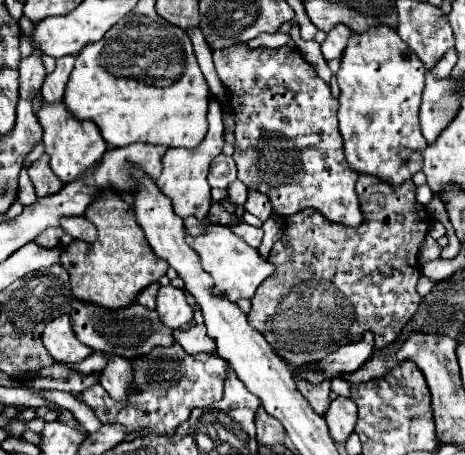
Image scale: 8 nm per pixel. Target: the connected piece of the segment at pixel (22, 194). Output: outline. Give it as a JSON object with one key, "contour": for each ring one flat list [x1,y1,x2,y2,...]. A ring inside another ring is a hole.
{"contour":[[27,167,21,169,21,175,19,175,19,195,17,195,17,201,23,203,25,207,31,205,35,201,35,187,31,185,31,179,27,175]]}

